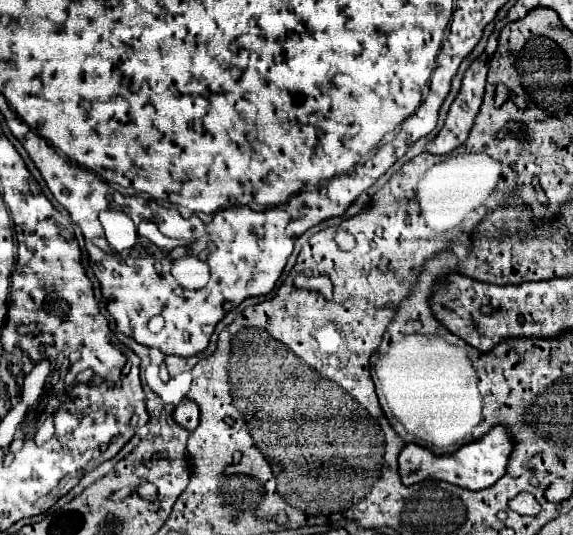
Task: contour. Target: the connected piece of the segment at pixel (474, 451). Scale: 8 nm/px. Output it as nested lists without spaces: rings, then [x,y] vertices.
[[[505,424],[491,426],[491,430],[481,436],[481,440],[469,442],[459,450],[455,450],[453,454],[435,456],[429,448],[423,448],[419,444],[407,444],[399,454],[399,474],[405,486],[423,480],[445,480],[465,490],[485,490],[505,474],[513,448],[515,448],[515,436]]]

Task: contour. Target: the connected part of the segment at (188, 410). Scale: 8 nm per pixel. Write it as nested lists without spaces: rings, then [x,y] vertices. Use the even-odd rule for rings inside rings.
[[[181,400],[181,404],[175,408],[173,412],[173,418],[175,422],[185,428],[187,432],[193,432],[199,424],[199,410],[197,410],[197,404],[193,400]]]

